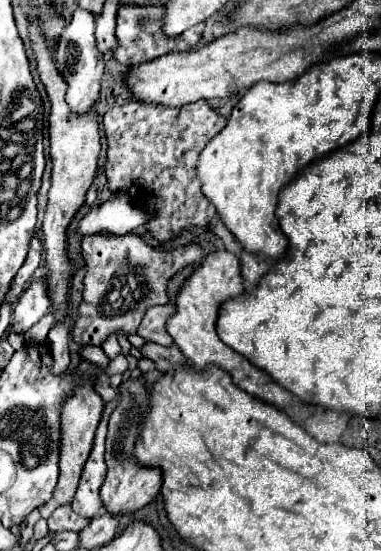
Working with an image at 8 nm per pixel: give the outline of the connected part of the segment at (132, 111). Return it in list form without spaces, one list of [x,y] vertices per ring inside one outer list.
[[[134,100],[124,106],[114,106],[104,114],[104,132],[108,140],[104,174],[108,178],[108,188],[112,194],[130,192],[135,206],[146,204],[144,212],[152,214],[146,222],[146,230],[160,244],[180,236],[188,226],[212,226],[216,210],[200,192],[196,164],[202,148],[226,126],[226,122],[228,120],[214,112],[208,102],[164,108]]]

